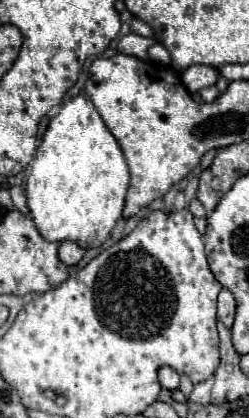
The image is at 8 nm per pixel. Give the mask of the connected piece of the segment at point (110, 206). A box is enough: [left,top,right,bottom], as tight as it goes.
[27,95,129,247]

